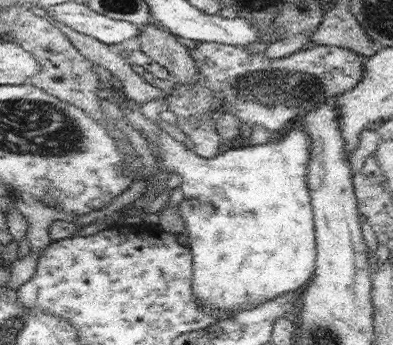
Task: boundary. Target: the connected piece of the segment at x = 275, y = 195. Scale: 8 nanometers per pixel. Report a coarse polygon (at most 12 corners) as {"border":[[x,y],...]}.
{"border":[[126,121],[182,177],[202,309],[314,274],[310,135],[198,156]]}

